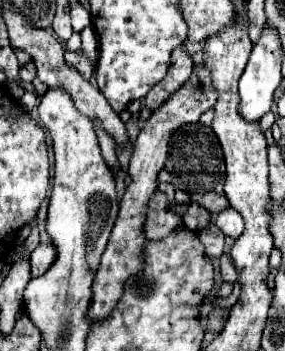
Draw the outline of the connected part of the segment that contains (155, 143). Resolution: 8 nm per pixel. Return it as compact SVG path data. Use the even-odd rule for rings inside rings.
M198 63L192 71L192 75L188 77L188 81L174 91L156 111L152 111L152 115L148 117L146 125L142 127L136 143L134 143L134 153L130 159L130 177L132 183L126 187L126 193L120 201L120 213L116 219L116 225L112 229L108 247L102 255L102 263L100 269L96 273L96 281L94 281L94 299L88 311L88 319L100 321L104 317L108 317L108 311L112 311L116 307L116 301L120 299L120 291L124 287L124 281L132 275L140 271L142 261L142 249L144 249L144 219L146 219L146 211L148 211L148 199L152 197L152 193L156 191L156 181L158 181L158 173L164 167L166 155L168 155L168 143L172 133L186 123L196 123L200 119L200 115L208 109L214 107L218 99L218 93L212 85L212 77L210 77L210 69L204 63Z

